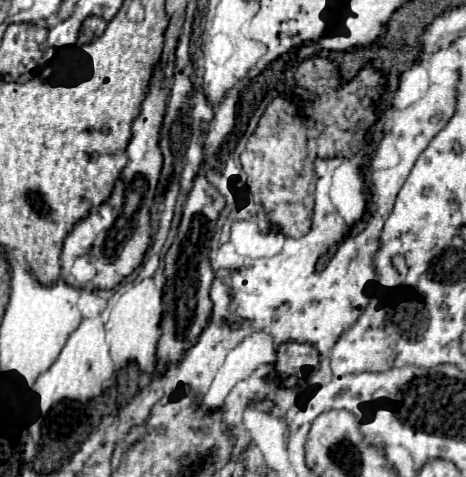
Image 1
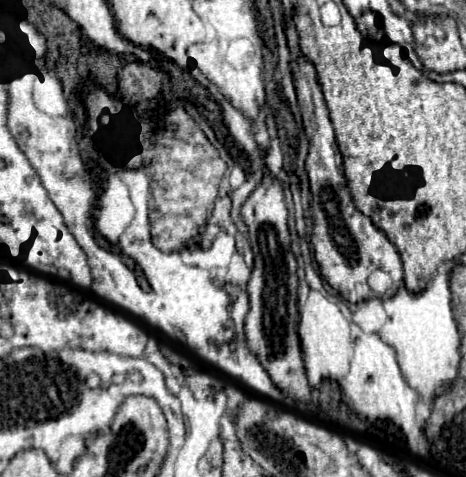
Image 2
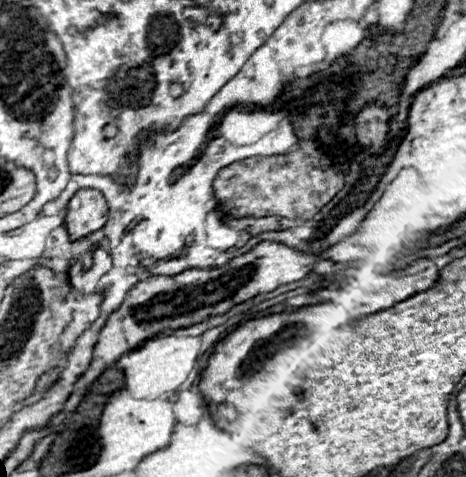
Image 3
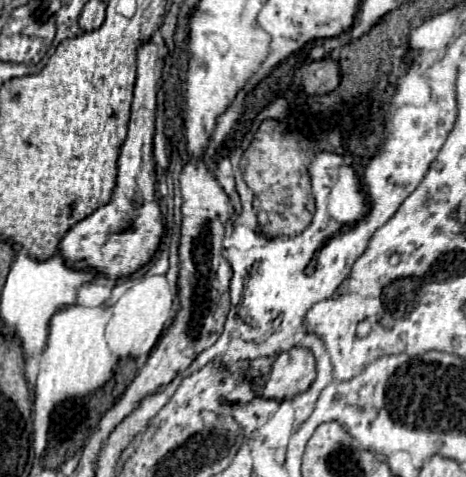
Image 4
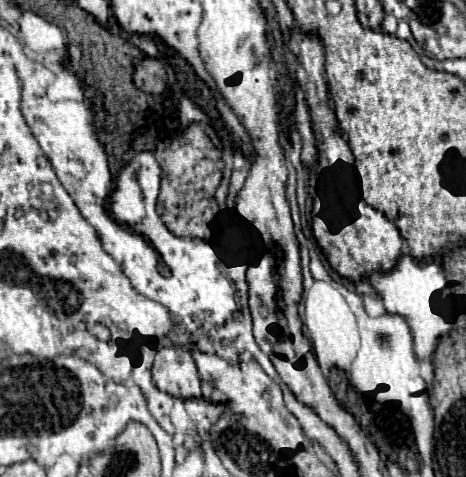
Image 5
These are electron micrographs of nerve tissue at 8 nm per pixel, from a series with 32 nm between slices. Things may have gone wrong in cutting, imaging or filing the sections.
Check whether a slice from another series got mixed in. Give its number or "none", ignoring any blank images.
none

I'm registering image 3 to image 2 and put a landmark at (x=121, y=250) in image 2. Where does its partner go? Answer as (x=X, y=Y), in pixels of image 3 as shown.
(x=208, y=140)

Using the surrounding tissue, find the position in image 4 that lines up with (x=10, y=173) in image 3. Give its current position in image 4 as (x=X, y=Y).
(x=345, y=440)

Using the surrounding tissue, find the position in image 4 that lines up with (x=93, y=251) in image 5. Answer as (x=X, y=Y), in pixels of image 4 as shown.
(x=375, y=251)

